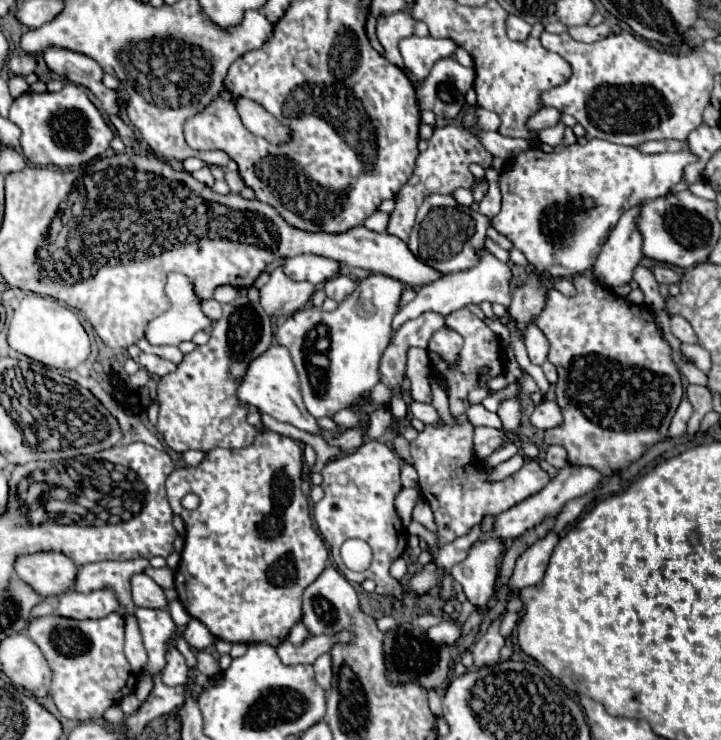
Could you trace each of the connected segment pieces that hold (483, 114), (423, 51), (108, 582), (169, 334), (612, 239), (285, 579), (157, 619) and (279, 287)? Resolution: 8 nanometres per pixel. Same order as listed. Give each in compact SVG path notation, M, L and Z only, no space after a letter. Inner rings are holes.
M476 108L476 118L478 118L478 128L480 130L498 130L500 118L484 108Z
M410 36L400 42L404 70L414 84L422 84L434 62L438 62L440 58L448 58L450 54L454 54L454 50L456 44L448 38Z
M136 558L136 560L124 560L124 562L94 562L78 568L76 592L92 592L92 590L102 590L110 588L118 596L122 604L122 612L134 612L134 602L130 598L130 578L134 574L144 572L148 566L146 558Z
M170 274L166 284L170 310L152 320L146 328L150 344L180 344L192 340L198 330L208 330L210 320L200 308L200 300L192 290L192 282L182 274Z
M638 206L624 212L616 228L610 232L594 262L594 278L600 286L614 290L624 282L632 282L634 268L642 260L642 236L636 228Z
M262 430L256 438L256 442L248 448L240 448L240 450L224 450L224 448L214 448L206 454L206 458L200 462L200 466L196 468L178 468L174 470L168 480L166 480L166 494L168 494L168 502L174 510L174 514L180 514L186 522L186 544L182 550L182 560L176 568L176 592L180 602L184 604L184 608L188 610L190 616L194 616L196 620L200 620L202 624L206 624L206 628L222 640L228 642L242 642L242 644L254 644L254 642L266 642L270 646L278 646L280 642L286 640L290 628L302 618L302 592L306 586L310 586L320 572L326 568L328 562L328 550L322 542L322 538L316 534L316 530L312 528L312 520L310 520L310 508L308 508L308 498L300 492L300 474L302 474L302 448L298 442L294 442L288 436L280 436L272 430ZM186 494L196 494L200 498L200 506L196 510L184 510L180 500Z
M136 608L136 618L140 624L140 632L144 638L144 648L148 652L148 662L144 666L144 672L150 678L156 678L166 666L164 650L166 642L172 638L176 626L166 610L150 610L150 608Z
M278 266L270 272L268 284L260 288L260 304L270 316L290 316L304 308L314 290L316 286L288 278L282 266Z

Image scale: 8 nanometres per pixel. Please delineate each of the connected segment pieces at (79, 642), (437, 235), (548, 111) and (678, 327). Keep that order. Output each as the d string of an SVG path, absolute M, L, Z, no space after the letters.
M112 612L98 620L72 620L48 614L30 620L28 636L38 644L54 672L50 696L62 716L78 722L98 720L106 708L134 692L138 674L132 672L124 656L124 618L120 614Z
M432 194L420 206L416 226L412 228L412 234L408 240L408 248L420 262L432 266L442 274L468 270L474 264L478 264L476 250L484 248L488 226L490 226L490 218L482 216L480 212L474 212L468 206L460 206L452 196Z
M542 108L540 112L536 112L530 120L528 120L528 128L532 130L542 130L542 128L550 128L550 126L556 126L562 118L562 112L556 110L556 108Z
M672 314L672 316L670 316L670 326L672 326L672 334L674 334L680 342L688 342L688 344L694 344L694 342L696 342L696 334L694 334L692 326L690 326L688 320L684 320L682 316Z

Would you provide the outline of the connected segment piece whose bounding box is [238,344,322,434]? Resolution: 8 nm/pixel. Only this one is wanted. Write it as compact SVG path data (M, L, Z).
M272 344L262 356L258 356L256 360L250 362L246 376L240 382L238 398L250 406L256 406L260 412L264 412L264 414L268 414L280 422L288 422L288 424L304 430L304 432L312 432L312 434L322 432L316 418L310 416L302 404L300 380L298 380L292 356L288 354L288 348L284 348L280 344Z

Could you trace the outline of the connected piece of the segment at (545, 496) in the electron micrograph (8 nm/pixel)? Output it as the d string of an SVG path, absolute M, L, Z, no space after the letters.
M566 464L566 466L560 470L558 478L550 480L550 484L548 484L544 490L540 490L540 494L534 494L532 498L526 498L524 502L516 504L516 506L512 506L510 510L506 510L504 514L500 514L498 520L496 520L496 528L494 528L494 532L490 532L490 534L492 534L492 536L498 536L498 538L504 538L506 542L510 542L510 540L518 538L520 534L524 534L526 530L530 530L530 528L534 528L536 524L540 524L544 518L556 518L556 516L560 514L562 506L564 506L568 500L586 496L588 492L592 492L592 490L600 484L600 480L602 480L602 474L596 472L594 468L570 466L570 464Z

